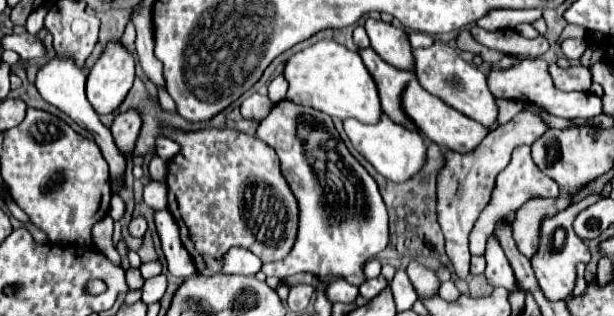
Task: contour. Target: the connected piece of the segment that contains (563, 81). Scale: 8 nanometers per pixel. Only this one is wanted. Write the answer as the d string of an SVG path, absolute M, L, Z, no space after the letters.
M550 63L548 73L554 79L556 89L560 89L560 91L588 91L590 83L592 83L588 67L560 69L556 63Z

